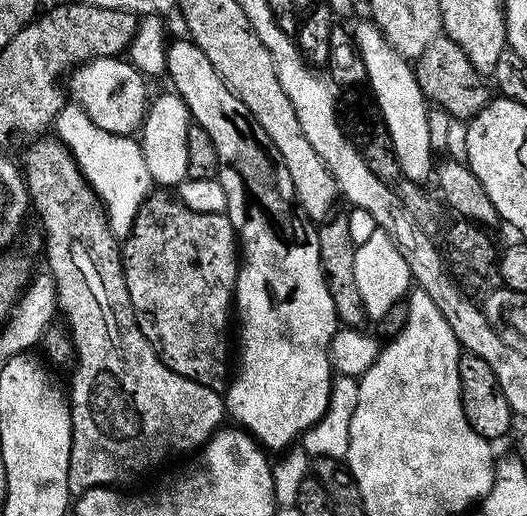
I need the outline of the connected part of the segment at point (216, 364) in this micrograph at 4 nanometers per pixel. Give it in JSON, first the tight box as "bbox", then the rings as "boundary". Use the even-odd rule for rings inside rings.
{"bbox":[120,189,240,392],"boundary":[[[154,189],[142,202],[142,208],[120,250],[128,297],[132,301],[140,333],[154,346],[154,351],[168,369],[180,373],[180,377],[221,392],[228,383],[226,322],[230,315],[232,319],[234,286],[238,284],[240,266],[240,244],[230,216],[225,213],[196,213],[185,207],[182,200],[169,190]]]}

